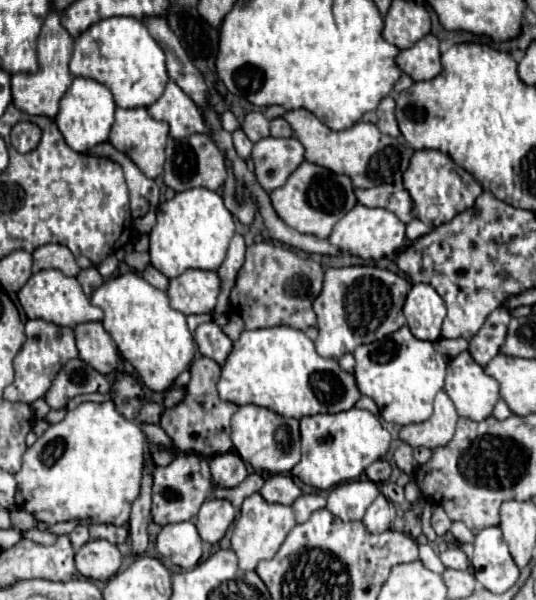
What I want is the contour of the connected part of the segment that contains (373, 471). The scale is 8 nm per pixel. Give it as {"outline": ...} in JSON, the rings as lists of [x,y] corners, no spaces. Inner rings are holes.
{"outline":[[[378,460],[378,462],[374,462],[374,464],[370,464],[366,468],[366,478],[372,480],[372,482],[376,482],[376,484],[386,482],[388,476],[390,476],[390,470],[392,468],[390,468],[390,464],[386,460]]]}

